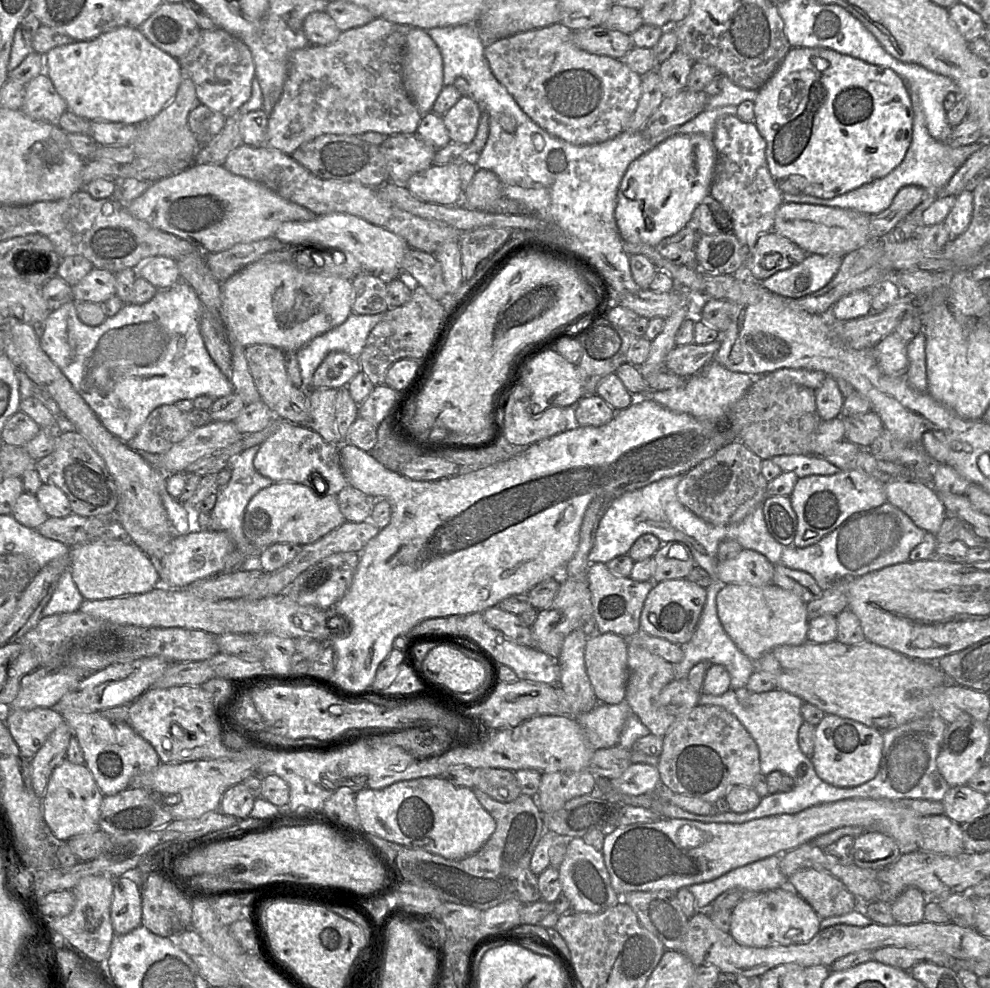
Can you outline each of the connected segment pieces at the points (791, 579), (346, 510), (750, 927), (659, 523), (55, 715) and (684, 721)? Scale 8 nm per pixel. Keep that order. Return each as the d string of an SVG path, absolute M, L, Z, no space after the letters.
M775 565L772 583L799 596L805 603L820 599L824 593L816 580L808 573Z
M346 485L337 494L338 505L347 522L361 523L370 520L375 499L362 491Z
M790 887L746 894L731 910L731 936L741 945L768 947L809 942L820 930L821 918L800 895Z
M683 475L663 478L643 488L626 492L615 498L602 516L588 555L591 563L607 563L627 554L633 543L643 534L653 534L661 542L682 542L687 545L696 565L711 575L711 566L719 564L718 548L721 542L734 539L728 536L727 525L714 525L684 507L677 498L676 489Z
M52 708L10 709L4 721L22 756L31 760L48 736L62 723L60 713Z
M697 705L676 716L663 737L663 749L657 768L662 785L674 793L694 796L711 804L724 798L732 786L753 788L757 775L761 773L759 749L754 739L733 714L722 707L712 705Z

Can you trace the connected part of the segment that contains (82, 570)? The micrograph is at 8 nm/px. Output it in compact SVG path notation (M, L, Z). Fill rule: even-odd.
M104 537L70 548L71 575L85 600L143 594L160 585L157 564L125 537Z

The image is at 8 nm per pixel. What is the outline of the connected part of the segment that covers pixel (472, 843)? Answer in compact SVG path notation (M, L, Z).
M442 777L398 781L378 790L362 789L356 793L355 805L360 818L360 828L369 835L405 847L422 849L449 860L460 860L474 854L496 829L494 818L482 807L472 789L455 786Z

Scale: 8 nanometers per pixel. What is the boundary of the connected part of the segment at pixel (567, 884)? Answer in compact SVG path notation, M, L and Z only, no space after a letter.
M574 837L570 840L558 870L562 893L569 899L573 912L600 913L622 900L611 885L602 852L588 845L583 838Z

